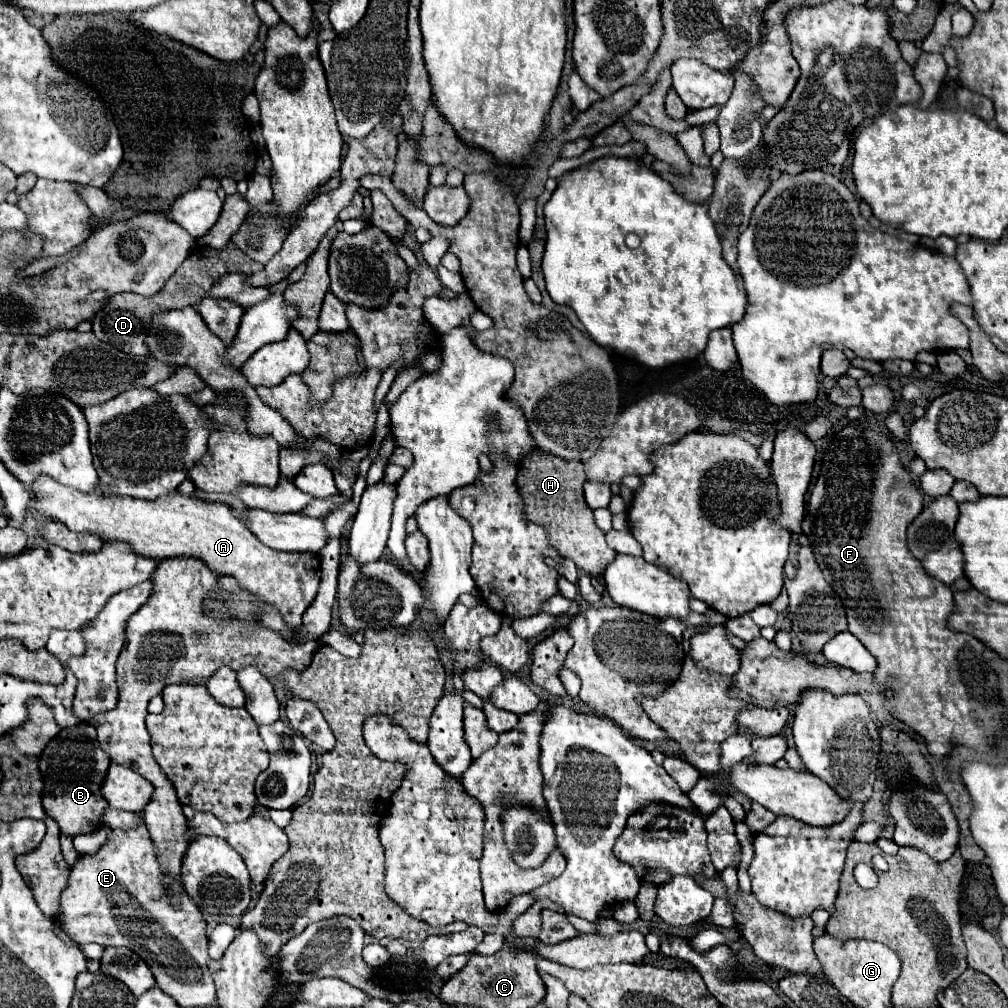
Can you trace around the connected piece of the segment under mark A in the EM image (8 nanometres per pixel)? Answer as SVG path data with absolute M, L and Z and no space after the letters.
M40 480L40 492L34 492L36 504L34 508L42 516L50 516L52 520L60 520L66 524L72 532L88 532L96 534L104 542L126 542L136 554L150 556L156 562L162 562L166 558L176 556L194 556L200 558L212 574L218 578L232 576L238 580L240 588L246 592L258 596L264 604L272 604L284 618L286 626L296 632L298 626L302 626L302 614L312 604L312 600L318 594L320 584L320 560L312 552L280 552L272 550L266 544L262 544L236 516L232 516L232 510L228 510L226 504L220 502L206 502L196 496L182 496L180 492L174 492L172 496L162 496L162 500L128 500L124 496L104 496L102 492L76 492L74 488L64 488L62 484L56 484L54 480Z

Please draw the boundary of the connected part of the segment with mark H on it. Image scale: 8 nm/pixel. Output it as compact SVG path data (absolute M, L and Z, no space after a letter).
M532 452L518 464L518 488L526 504L528 520L548 528L552 546L564 556L574 560L576 566L586 570L592 576L602 576L606 566L614 560L616 550L606 544L606 534L596 526L594 512L586 506L582 496L582 484L586 482L586 474L582 462L570 460L564 462L556 456L548 456L546 452Z

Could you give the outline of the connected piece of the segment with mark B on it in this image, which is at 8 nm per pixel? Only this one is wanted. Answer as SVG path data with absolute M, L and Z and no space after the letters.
M82 722L76 728L60 730L58 736L52 738L42 750L38 766L44 780L42 806L46 814L58 822L60 832L70 838L96 832L102 826L102 818L108 808L108 802L102 796L102 784L110 766L110 758L96 740L96 728Z

